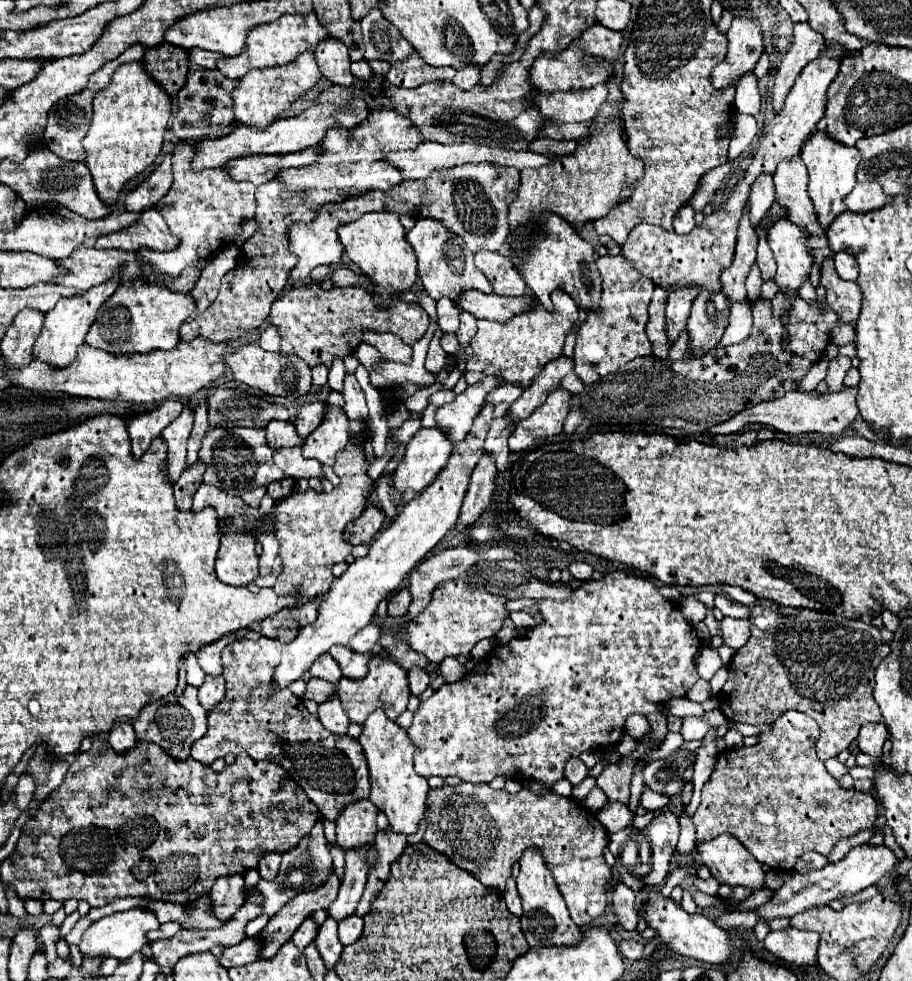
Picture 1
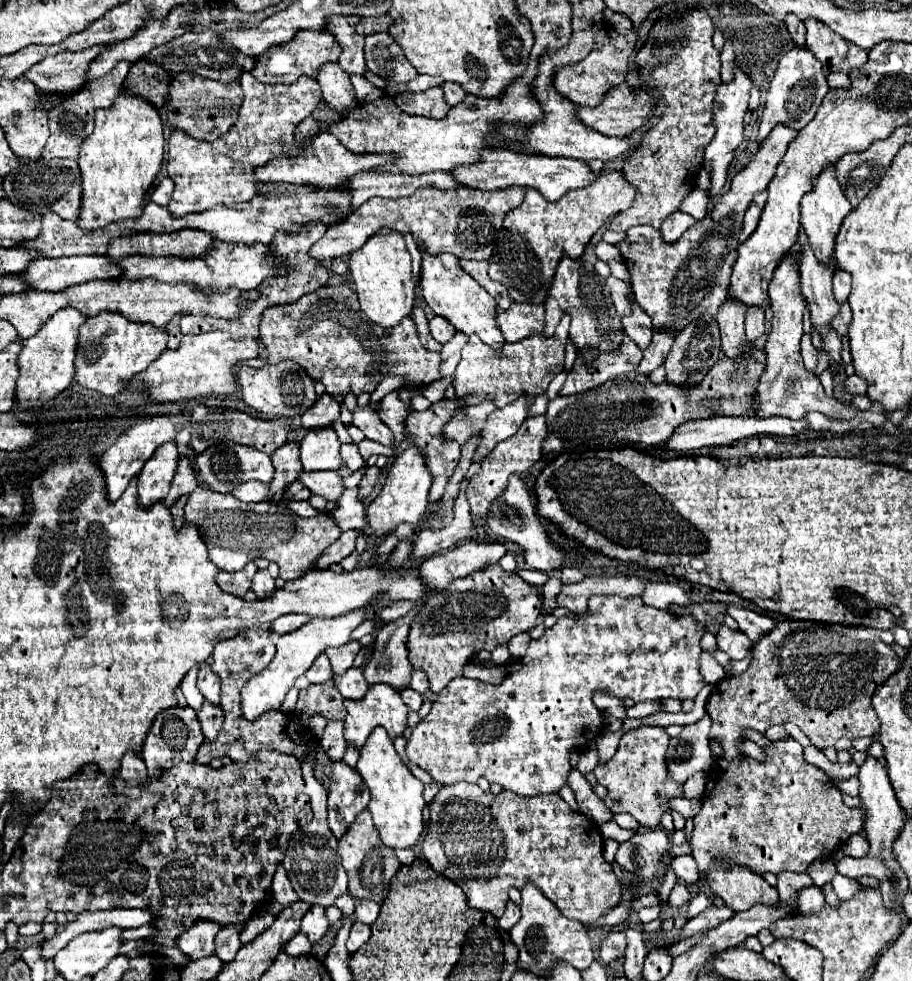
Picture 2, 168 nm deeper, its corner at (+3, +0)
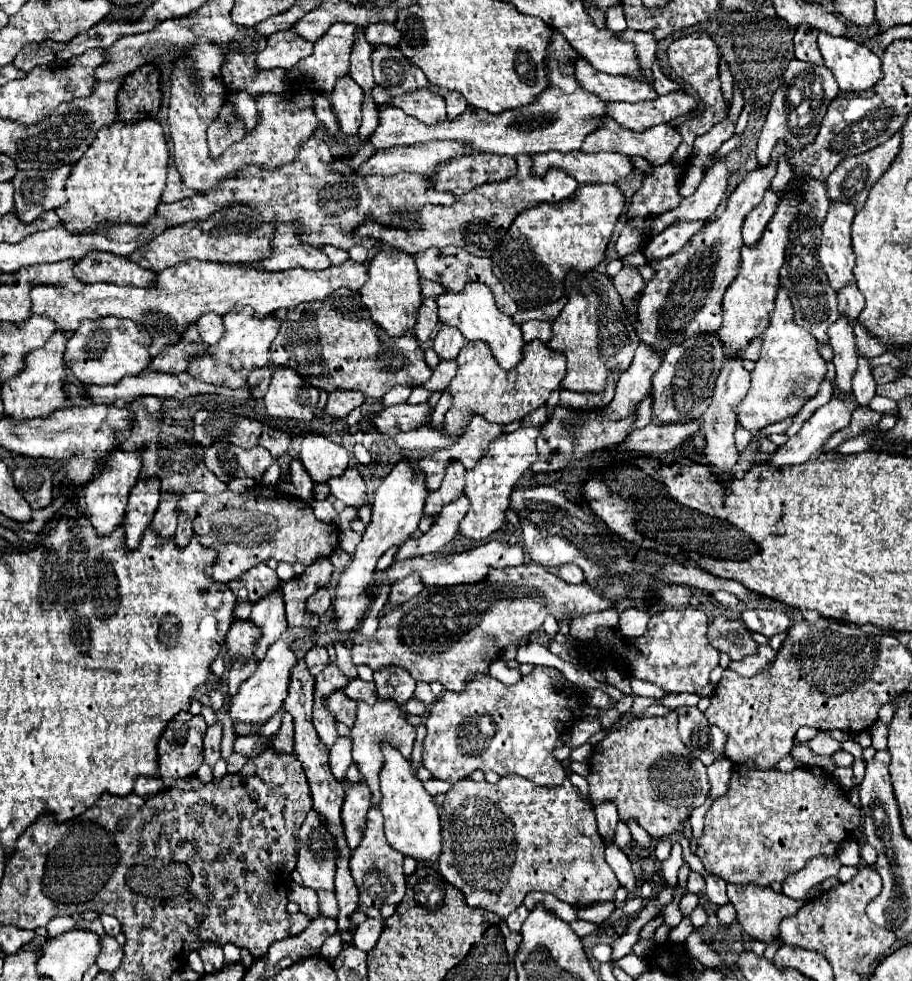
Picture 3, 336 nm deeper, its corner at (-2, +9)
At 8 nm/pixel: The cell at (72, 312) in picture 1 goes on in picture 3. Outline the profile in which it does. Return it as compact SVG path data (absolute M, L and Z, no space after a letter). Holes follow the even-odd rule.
M57 331L45 347L31 351L25 357L25 371L21 371L17 377L7 379L3 383L3 405L5 405L5 415L13 421L23 421L23 419L35 419L35 417L47 417L49 413L57 411L63 407L65 393L63 393L63 379L65 379L65 343L67 343L67 333Z

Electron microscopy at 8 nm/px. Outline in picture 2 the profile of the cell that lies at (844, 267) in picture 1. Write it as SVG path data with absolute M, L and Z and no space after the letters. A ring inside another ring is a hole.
M844 270L834 272L834 298L838 302L846 302L850 294L850 274Z

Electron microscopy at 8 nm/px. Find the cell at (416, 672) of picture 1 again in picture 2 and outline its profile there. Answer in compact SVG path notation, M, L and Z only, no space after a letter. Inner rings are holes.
M408 686L408 688L400 690L400 696L402 696L404 704L406 704L410 710L420 710L420 706L422 706L422 694L418 694L416 690L412 690L412 688Z

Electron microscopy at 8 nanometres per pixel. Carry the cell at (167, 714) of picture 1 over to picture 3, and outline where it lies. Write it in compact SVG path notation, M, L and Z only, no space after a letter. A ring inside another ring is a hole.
M179 713L165 729L159 741L159 773L167 787L173 787L175 781L193 777L203 763L203 735L205 735L207 723L201 715L191 713Z

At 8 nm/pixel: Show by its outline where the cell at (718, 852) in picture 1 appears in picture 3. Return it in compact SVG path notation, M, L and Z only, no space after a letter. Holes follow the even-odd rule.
M821 883L815 885L805 899L801 901L795 901L783 893L775 893L771 887L757 887L757 885L727 885L727 895L729 895L729 901L733 903L733 907L737 909L737 923L743 927L743 931L755 939L755 941L763 941L763 943L773 943L773 941L779 941L781 939L781 933L779 933L779 923L781 919L785 917L791 917L793 913L799 911L799 907L803 903L807 903L809 899L813 899L819 891L823 891Z

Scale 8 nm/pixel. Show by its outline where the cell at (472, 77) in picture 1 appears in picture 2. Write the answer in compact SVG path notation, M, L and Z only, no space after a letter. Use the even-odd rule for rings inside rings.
M446 82L442 88L444 88L446 102L448 102L450 106L456 106L456 104L460 104L460 102L466 98L466 94L464 94L462 86L456 86L454 82Z

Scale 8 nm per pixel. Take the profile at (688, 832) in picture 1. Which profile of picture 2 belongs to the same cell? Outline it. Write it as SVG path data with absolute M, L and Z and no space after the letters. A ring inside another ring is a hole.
M672 856L668 860L668 864L672 866L672 870L676 872L680 882L684 882L684 884L698 882L698 868L696 868L696 860L692 856Z

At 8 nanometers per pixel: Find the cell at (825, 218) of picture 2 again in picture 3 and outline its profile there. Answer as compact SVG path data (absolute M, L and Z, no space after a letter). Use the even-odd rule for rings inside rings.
M831 203L823 223L823 241L819 247L819 263L827 273L829 285L839 291L845 285L855 285L853 267L855 253L851 245L851 223L855 209L849 203Z

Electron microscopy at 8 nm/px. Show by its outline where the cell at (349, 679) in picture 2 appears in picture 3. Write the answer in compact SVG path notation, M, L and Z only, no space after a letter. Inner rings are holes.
M351 679L349 685L343 689L345 695L349 695L349 699L353 701L365 701L369 705L373 705L373 701L377 701L377 689L375 683L367 683L361 679Z

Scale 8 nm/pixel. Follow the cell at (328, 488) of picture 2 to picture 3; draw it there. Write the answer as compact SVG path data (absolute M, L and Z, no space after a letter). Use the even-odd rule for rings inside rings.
M349 467L341 477L333 477L333 481L329 479L329 487L331 495L335 495L347 507L371 507L367 485L355 467Z

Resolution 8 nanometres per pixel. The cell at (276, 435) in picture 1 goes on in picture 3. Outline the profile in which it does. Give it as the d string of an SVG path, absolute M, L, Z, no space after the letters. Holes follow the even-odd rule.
M293 459L289 475L291 475L291 483L295 487L297 497L303 499L303 501L313 501L313 481L311 481L309 473L305 473L299 459Z

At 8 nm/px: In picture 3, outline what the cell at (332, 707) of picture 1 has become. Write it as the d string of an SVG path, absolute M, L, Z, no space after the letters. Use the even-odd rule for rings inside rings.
M339 737L335 745L329 751L329 763L331 763L331 773L337 781L345 781L345 773L349 769L351 761L351 739L349 737Z

